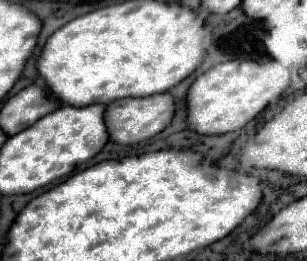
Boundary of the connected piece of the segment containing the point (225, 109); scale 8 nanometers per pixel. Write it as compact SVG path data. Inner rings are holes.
M231 60L217 64L195 78L187 90L187 116L185 124L191 132L215 136L243 128L253 120L271 100L275 100L291 80L291 72L285 66L269 66L253 60Z

